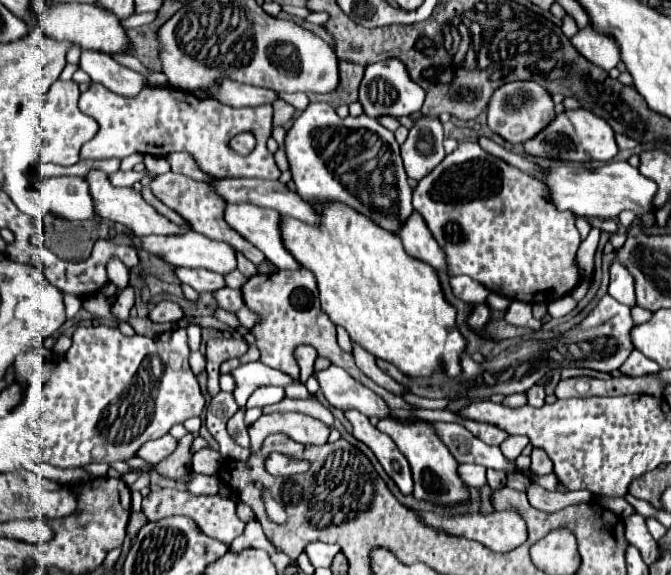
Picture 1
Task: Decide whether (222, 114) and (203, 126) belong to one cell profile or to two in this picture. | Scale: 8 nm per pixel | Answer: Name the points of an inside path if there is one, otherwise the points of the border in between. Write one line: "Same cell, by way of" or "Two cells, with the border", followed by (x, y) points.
Same cell, by way of (220, 132)

